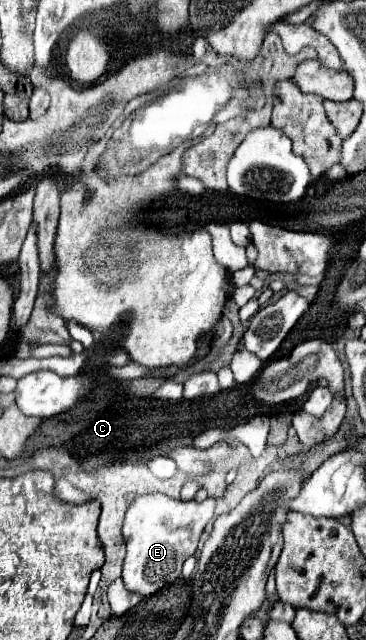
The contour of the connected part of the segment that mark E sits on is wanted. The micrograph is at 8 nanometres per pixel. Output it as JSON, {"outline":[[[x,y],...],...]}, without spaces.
{"outline":[[[160,493],[136,497],[126,511],[124,521],[124,541],[126,541],[126,559],[122,581],[128,591],[140,595],[154,595],[166,583],[172,583],[182,573],[182,563],[186,557],[196,553],[200,535],[208,521],[214,517],[214,501],[206,499],[204,503],[194,501],[176,501]]]}

